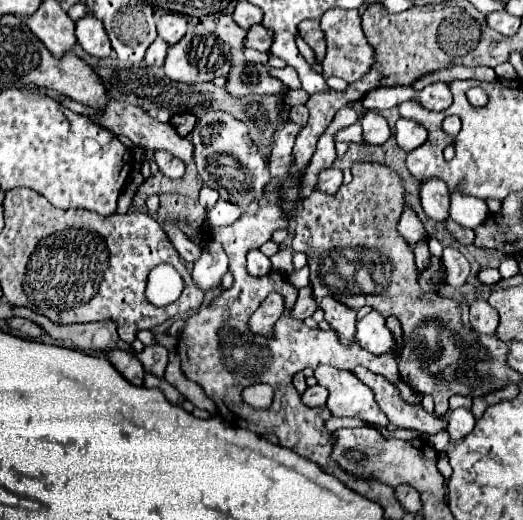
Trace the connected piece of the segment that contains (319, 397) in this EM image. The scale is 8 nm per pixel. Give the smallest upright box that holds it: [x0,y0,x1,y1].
[301,386,327,408]

